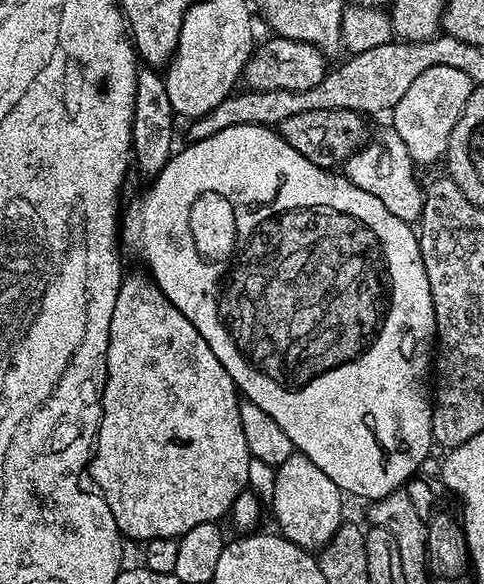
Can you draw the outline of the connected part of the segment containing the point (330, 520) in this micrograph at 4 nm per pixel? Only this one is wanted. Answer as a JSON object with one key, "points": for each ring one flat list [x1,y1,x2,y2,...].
{"points":[[299,453,286,457,286,461,282,461,275,470,276,480,270,508,280,526,277,527,279,534,306,551,315,552,325,547,345,518,345,496,340,487,334,485,334,481,330,481,330,477,326,477,326,473,322,473,322,469,318,469,318,465,310,461,310,457]]}

